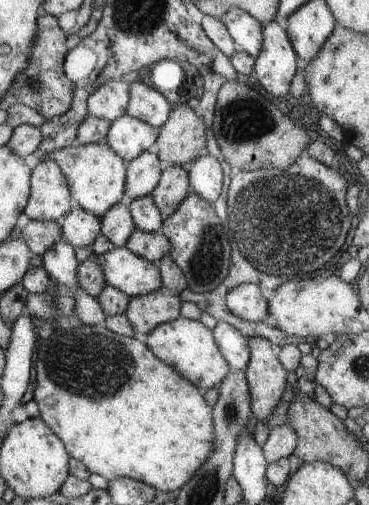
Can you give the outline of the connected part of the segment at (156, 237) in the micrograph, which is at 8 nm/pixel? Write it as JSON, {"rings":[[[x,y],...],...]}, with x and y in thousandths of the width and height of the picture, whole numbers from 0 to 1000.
{"rings":[[[369,450],[339,489],[352,499],[425,523],[458,503],[461,475],[436,459],[396,459]]]}

